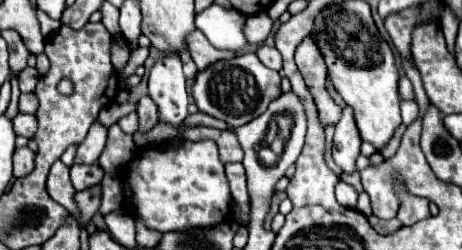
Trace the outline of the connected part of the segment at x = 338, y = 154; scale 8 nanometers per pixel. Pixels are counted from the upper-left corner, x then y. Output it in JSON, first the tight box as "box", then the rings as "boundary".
{"box":[334,107,360,173],"boundary":[[[350,107],[342,109],[342,119],[336,123],[334,131],[334,161],[344,173],[354,173],[356,171],[356,159],[360,155],[360,133],[352,115]]]}

